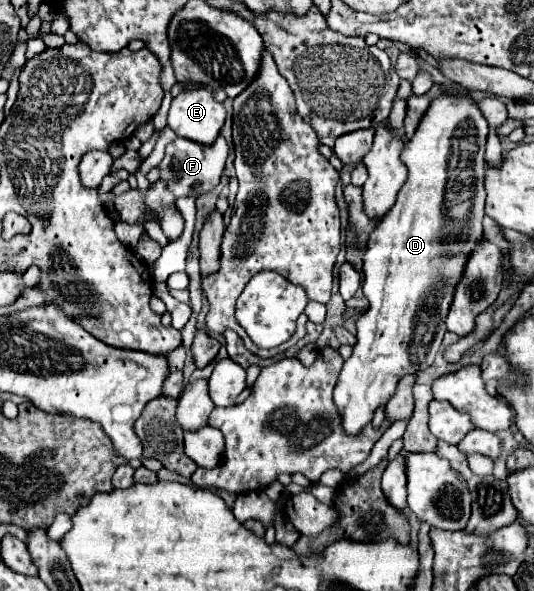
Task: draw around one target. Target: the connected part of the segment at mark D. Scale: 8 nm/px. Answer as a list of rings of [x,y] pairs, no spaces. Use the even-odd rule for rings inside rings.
[[[448,91],[430,101],[414,137],[402,151],[408,179],[398,193],[396,205],[382,217],[366,241],[362,287],[370,309],[356,321],[358,341],[352,357],[344,361],[334,389],[334,403],[342,411],[342,427],[350,435],[360,433],[372,421],[376,407],[394,395],[404,375],[424,371],[434,363],[446,333],[446,315],[454,299],[454,289],[464,275],[468,257],[482,241],[482,219],[486,215],[486,189],[480,175],[470,219],[462,221],[462,231],[454,239],[444,235],[450,219],[442,215],[448,163],[454,143],[464,143],[462,147],[466,149],[462,151],[470,151],[470,155],[484,155],[486,137],[488,123],[474,99],[466,91]]]

